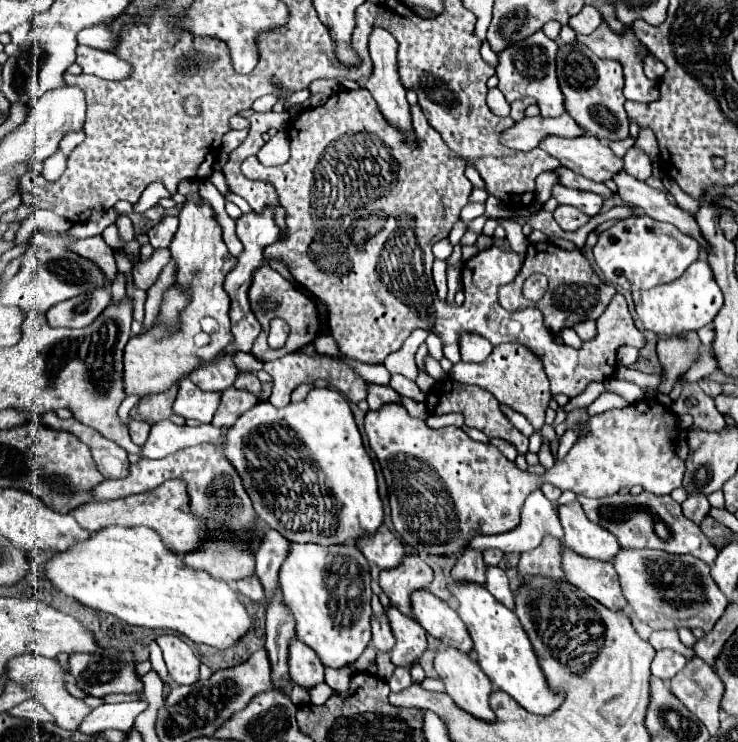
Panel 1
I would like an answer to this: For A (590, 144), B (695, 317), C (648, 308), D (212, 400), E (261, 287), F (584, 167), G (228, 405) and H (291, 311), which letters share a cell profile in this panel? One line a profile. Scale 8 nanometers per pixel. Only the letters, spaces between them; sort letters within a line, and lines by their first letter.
A F
B C
D
E H
G

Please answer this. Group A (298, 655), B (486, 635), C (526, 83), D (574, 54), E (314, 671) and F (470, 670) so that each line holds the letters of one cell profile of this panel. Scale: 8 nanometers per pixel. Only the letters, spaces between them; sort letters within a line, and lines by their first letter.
A E
B
C
D
F

